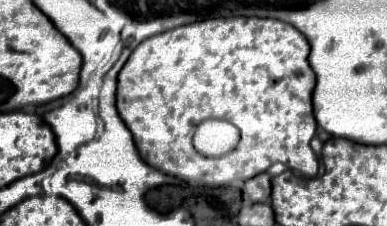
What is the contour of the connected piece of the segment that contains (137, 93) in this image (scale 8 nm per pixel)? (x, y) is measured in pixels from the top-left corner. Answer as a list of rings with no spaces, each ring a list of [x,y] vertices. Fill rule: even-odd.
[[[209,18],[185,24],[157,36],[143,40],[129,56],[119,72],[117,110],[121,120],[133,134],[139,156],[165,174],[199,180],[205,176],[207,184],[227,184],[231,180],[249,180],[255,174],[267,172],[275,162],[283,162],[291,170],[305,176],[317,176],[319,160],[309,142],[317,132],[313,118],[311,94],[315,88],[315,74],[307,62],[307,38],[287,22],[273,18]],[[219,118],[239,128],[241,140],[229,154],[207,158],[193,148],[195,124]]]

